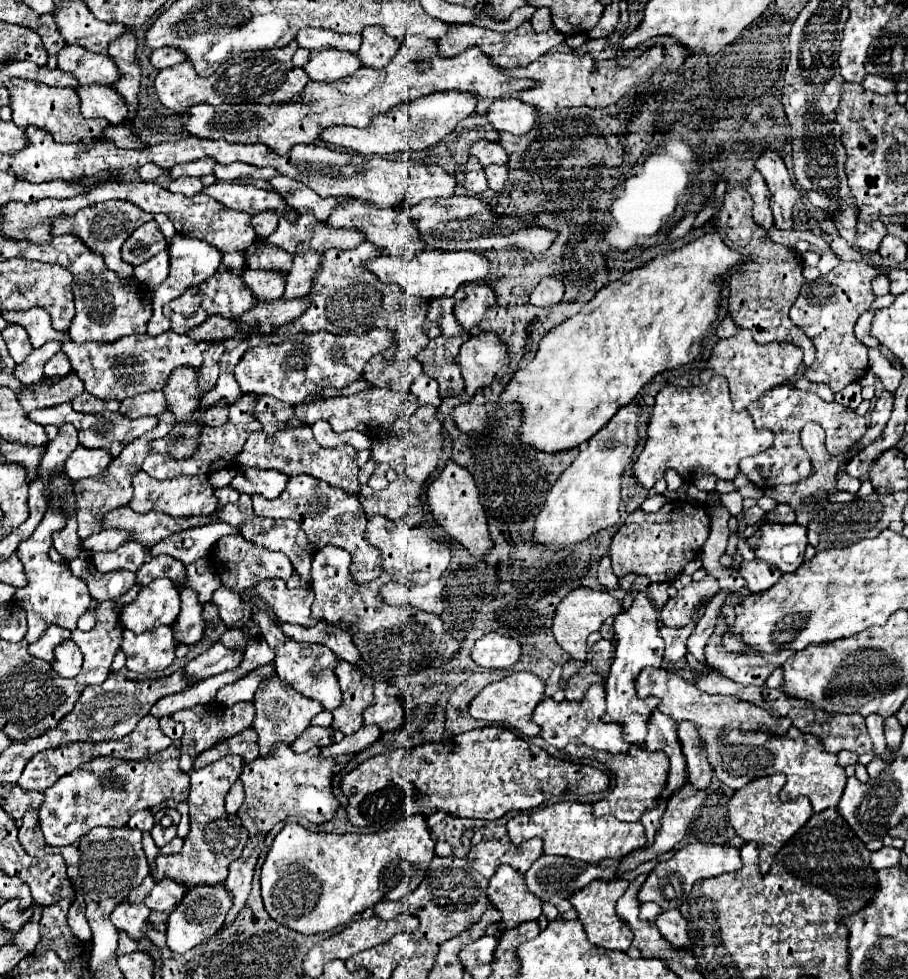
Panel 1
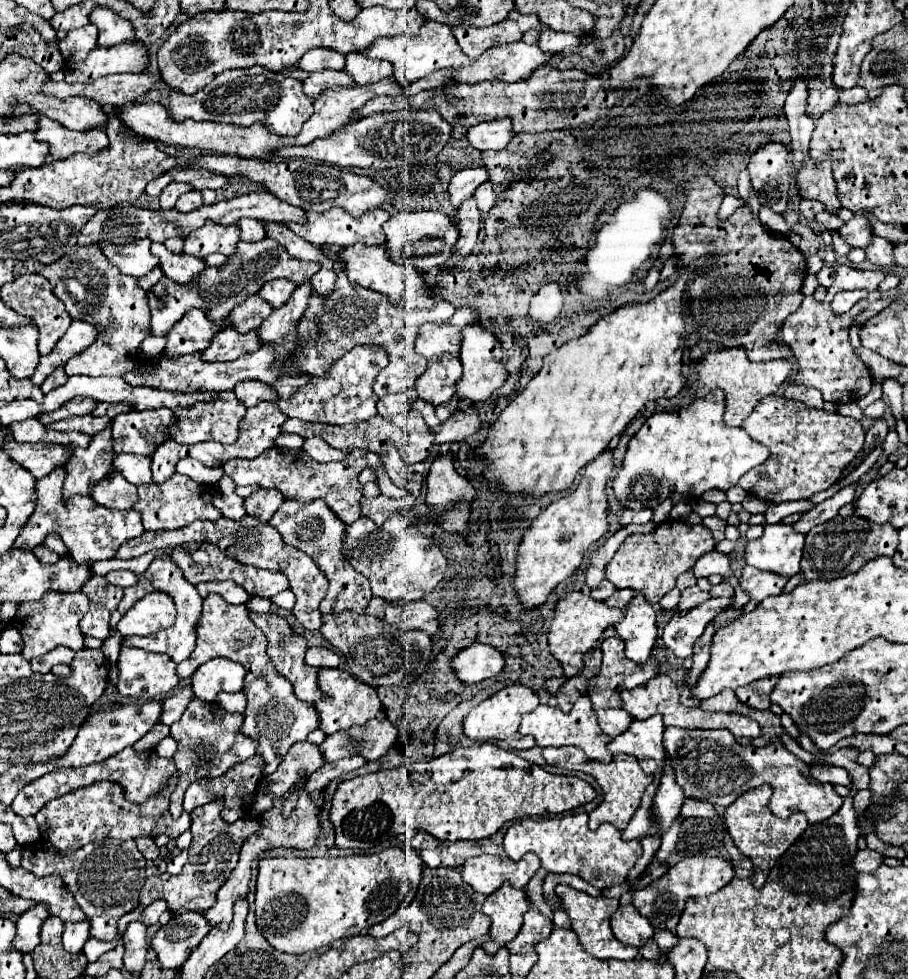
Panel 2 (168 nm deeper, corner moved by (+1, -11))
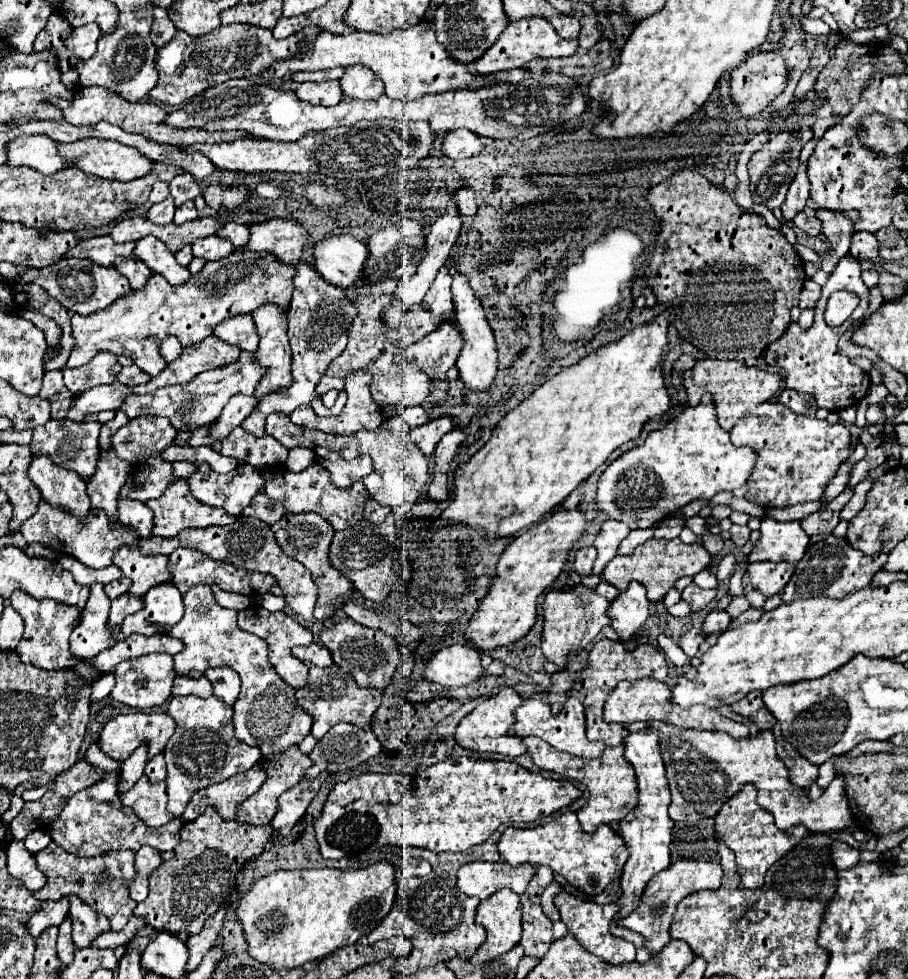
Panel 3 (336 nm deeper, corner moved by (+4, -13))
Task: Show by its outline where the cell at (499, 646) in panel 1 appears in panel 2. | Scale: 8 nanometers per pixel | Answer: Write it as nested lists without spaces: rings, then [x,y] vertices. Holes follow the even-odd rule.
[[[471,644],[451,658],[451,670],[465,684],[475,684],[497,676],[503,670],[503,656],[487,644]]]

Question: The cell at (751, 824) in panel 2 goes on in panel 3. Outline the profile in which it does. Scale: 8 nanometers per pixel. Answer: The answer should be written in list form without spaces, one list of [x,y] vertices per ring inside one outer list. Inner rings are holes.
[[[746,784],[738,794],[734,794],[716,814],[714,818],[714,828],[720,834],[720,838],[724,840],[724,844],[736,854],[736,864],[738,864],[738,872],[742,876],[740,886],[742,888],[750,888],[756,890],[764,884],[764,874],[766,870],[780,860],[790,848],[794,848],[802,836],[806,834],[804,826],[794,826],[786,832],[778,830],[774,824],[774,818],[770,812],[762,810],[756,802],[756,788],[752,784]]]

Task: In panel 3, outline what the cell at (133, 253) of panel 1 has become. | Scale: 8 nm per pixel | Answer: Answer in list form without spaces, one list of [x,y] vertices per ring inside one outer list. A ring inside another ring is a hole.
[[[94,236],[80,240],[78,246],[74,246],[66,256],[74,258],[92,258],[94,262],[102,266],[114,266],[116,258],[136,258],[132,254],[136,242],[124,242],[116,244],[110,236]]]

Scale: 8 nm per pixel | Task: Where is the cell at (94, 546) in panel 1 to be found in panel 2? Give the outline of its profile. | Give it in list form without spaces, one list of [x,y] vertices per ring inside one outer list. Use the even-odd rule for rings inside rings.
[[[245,514],[243,520],[227,520],[227,518],[221,518],[219,522],[209,522],[209,520],[203,522],[201,520],[201,522],[193,522],[193,524],[185,526],[185,528],[171,530],[171,532],[143,532],[143,536],[137,536],[135,540],[129,540],[127,544],[123,544],[117,552],[117,558],[135,558],[135,556],[141,556],[151,550],[175,548],[175,546],[187,544],[187,542],[215,544],[229,558],[239,560],[241,564],[283,572],[289,580],[291,592],[297,598],[295,608],[293,608],[293,616],[297,618],[297,622],[303,624],[307,630],[317,630],[321,626],[319,602],[323,600],[323,596],[327,592],[327,578],[317,570],[317,566],[313,564],[313,560],[307,554],[299,552],[297,548],[291,548],[289,544],[283,544],[283,538],[279,536],[279,532],[273,526],[263,524],[261,520],[255,520],[249,514]]]

